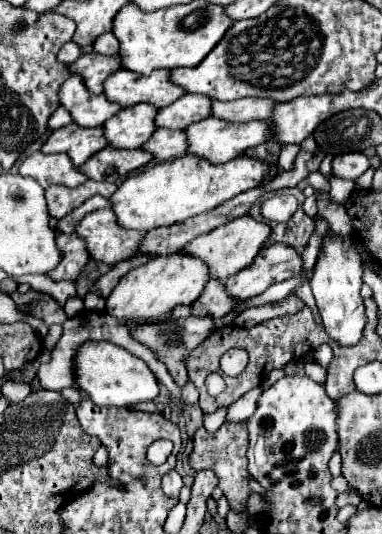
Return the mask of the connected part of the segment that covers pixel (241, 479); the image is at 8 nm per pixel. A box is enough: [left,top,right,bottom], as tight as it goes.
[190,420,252,514]

